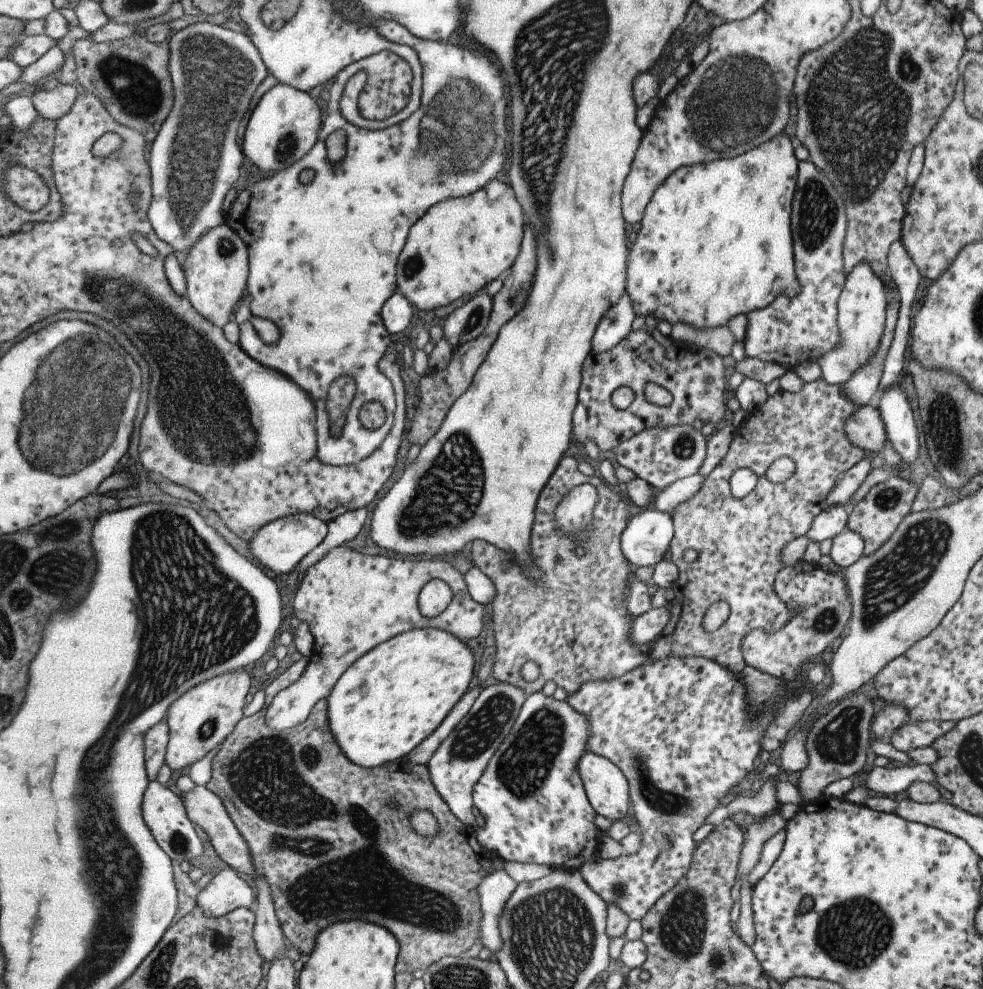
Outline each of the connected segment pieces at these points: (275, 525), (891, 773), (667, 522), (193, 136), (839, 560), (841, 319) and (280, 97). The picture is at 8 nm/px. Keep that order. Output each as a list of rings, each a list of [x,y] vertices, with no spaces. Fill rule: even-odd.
[[[307,513],[284,516],[282,519],[267,523],[246,543],[249,554],[265,569],[277,574],[291,574],[298,560],[311,552],[325,535],[326,523]]]
[[[913,764],[913,766],[904,765],[897,768],[872,765],[871,771],[865,778],[863,789],[869,791],[869,794],[891,796],[903,792],[912,782],[932,783],[933,780],[936,780],[935,773],[929,765]]]
[[[643,508],[625,525],[620,536],[620,549],[631,568],[652,567],[667,552],[673,533],[670,515]]]
[[[205,21],[175,32],[170,38],[170,71],[175,88],[175,108],[155,139],[148,156],[152,172],[150,221],[161,240],[177,252],[189,252],[205,232],[224,223],[223,199],[239,176],[242,150],[237,146],[237,127],[257,85],[269,72],[250,37]]]
[[[845,528],[832,538],[828,555],[838,567],[847,568],[862,557],[863,547],[861,537]]]
[[[866,262],[856,264],[844,278],[836,302],[836,311],[838,343],[816,362],[821,370],[822,379],[830,385],[842,385],[856,369],[870,359],[880,345],[886,317],[884,286],[881,278],[874,275]]]
[[[275,83],[253,104],[242,142],[247,160],[261,172],[279,172],[305,156],[315,144],[321,124],[321,112],[306,92]]]

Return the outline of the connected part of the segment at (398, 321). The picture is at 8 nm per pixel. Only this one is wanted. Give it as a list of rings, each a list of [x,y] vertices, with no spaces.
[[[397,290],[391,295],[391,298],[383,302],[381,320],[383,320],[383,326],[396,341],[399,340],[401,332],[407,328],[407,324],[411,322],[414,311],[412,304],[405,300]]]

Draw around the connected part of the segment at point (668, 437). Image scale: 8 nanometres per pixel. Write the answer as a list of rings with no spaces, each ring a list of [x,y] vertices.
[[[691,425],[645,429],[620,442],[613,452],[619,466],[631,469],[636,477],[644,480],[655,492],[676,480],[697,474],[705,455],[706,441]]]

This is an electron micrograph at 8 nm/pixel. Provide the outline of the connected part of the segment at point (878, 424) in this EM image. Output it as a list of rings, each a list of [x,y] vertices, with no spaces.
[[[870,405],[859,407],[843,425],[848,441],[865,452],[881,453],[886,434],[879,411]]]

